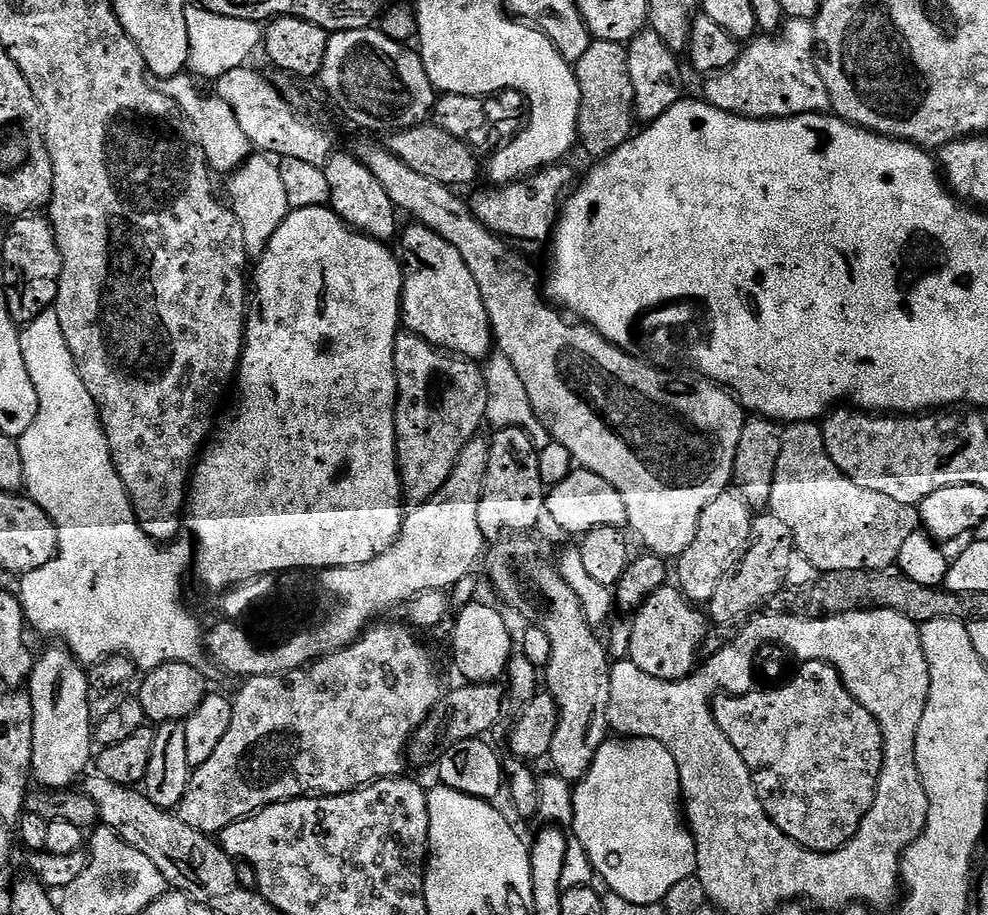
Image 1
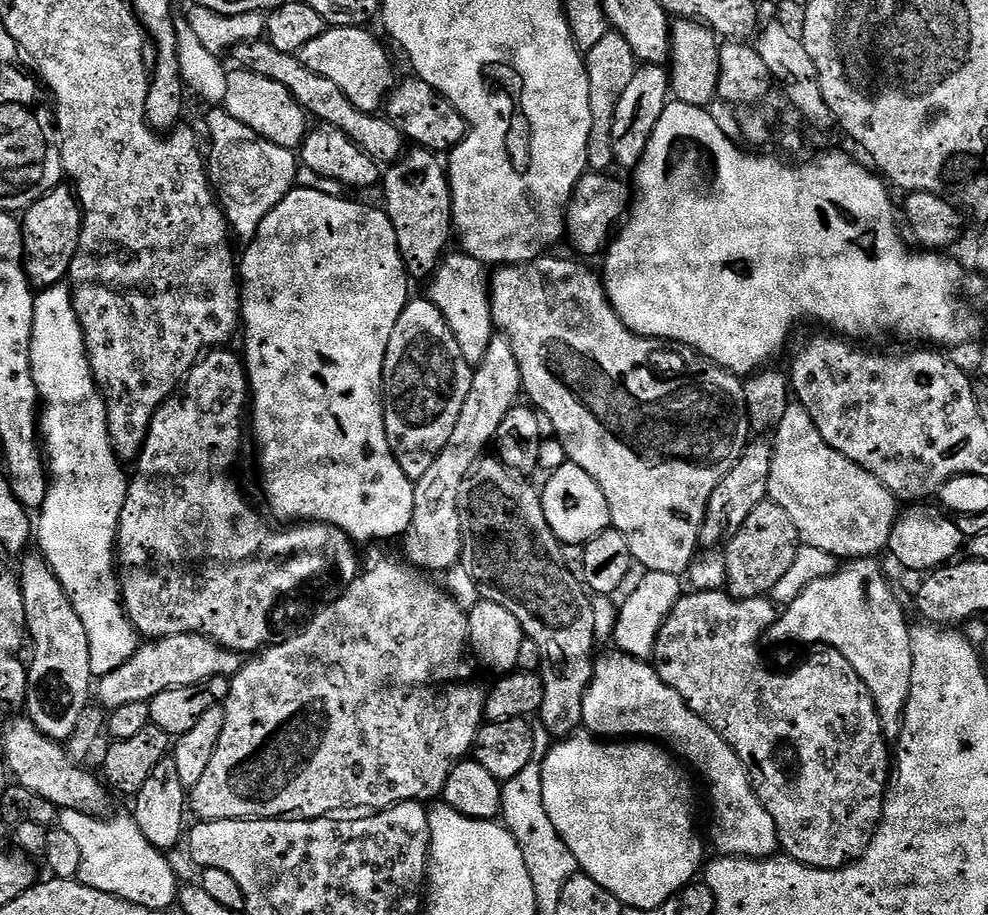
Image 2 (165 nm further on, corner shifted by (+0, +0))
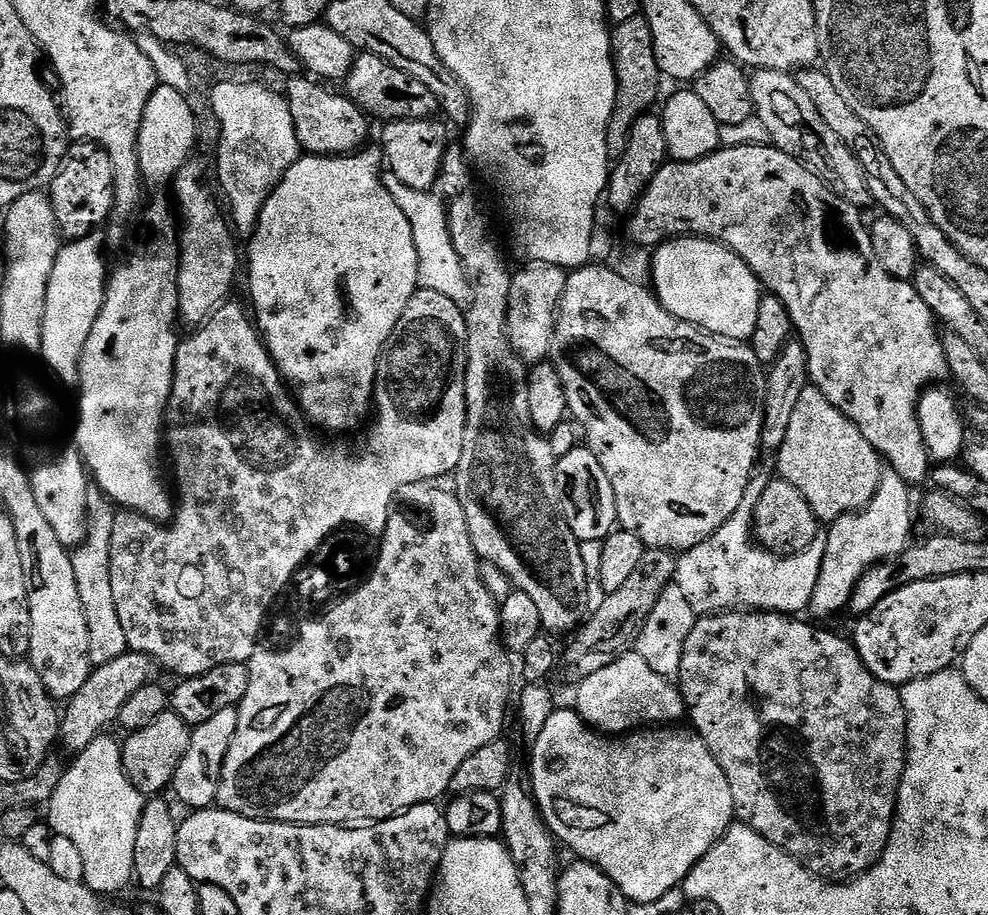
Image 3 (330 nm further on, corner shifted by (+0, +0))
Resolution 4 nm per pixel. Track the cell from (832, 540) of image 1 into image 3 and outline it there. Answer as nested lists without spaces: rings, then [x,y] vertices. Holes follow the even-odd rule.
[[[812,388],[805,389],[802,398],[798,398],[798,406],[794,406],[794,414],[790,417],[790,426],[786,429],[786,438],[780,447],[778,459],[780,459],[780,472],[778,472],[779,479],[785,480],[790,487],[795,488],[796,491],[800,493],[800,497],[804,500],[805,504],[807,504],[809,511],[813,512],[817,521],[820,522],[824,522],[824,520],[825,522],[838,520],[843,516],[850,516],[854,512],[859,512],[861,508],[865,508],[876,493],[882,475],[882,462],[876,453],[868,447],[866,441],[860,437],[859,432],[857,432],[835,408],[829,407],[823,400],[823,397]]]

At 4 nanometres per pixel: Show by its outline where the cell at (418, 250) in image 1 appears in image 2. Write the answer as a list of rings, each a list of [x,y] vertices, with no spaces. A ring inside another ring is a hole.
[[[413,147],[383,173],[383,188],[382,204],[394,226],[394,234],[398,234],[398,250],[404,259],[404,268],[409,277],[431,277],[445,255],[448,231],[451,233],[454,228],[452,188],[441,157],[427,148]]]

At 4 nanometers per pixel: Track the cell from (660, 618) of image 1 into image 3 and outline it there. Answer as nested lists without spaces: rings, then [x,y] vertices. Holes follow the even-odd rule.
[[[721,612],[710,616],[702,616],[697,619],[696,625],[690,630],[690,634],[686,638],[686,644],[682,650],[680,662],[680,674],[678,677],[678,687],[681,696],[684,698],[684,706],[686,709],[687,719],[692,719],[691,727],[694,729],[695,735],[700,737],[710,750],[710,754],[718,762],[720,769],[726,774],[726,778],[730,782],[730,794],[734,794],[734,802],[736,803],[735,819],[739,823],[745,824],[762,838],[766,838],[775,848],[780,848],[787,856],[794,857],[800,864],[801,868],[805,868],[807,872],[811,872],[813,876],[825,882],[843,882],[860,876],[868,871],[873,864],[876,864],[882,858],[882,854],[888,845],[890,830],[892,829],[892,815],[896,812],[896,795],[898,794],[898,786],[900,785],[900,776],[904,773],[904,712],[900,705],[900,693],[895,687],[886,685],[880,680],[876,680],[870,674],[870,670],[866,670],[866,666],[860,661],[860,655],[856,652],[855,647],[851,643],[848,644],[844,640],[826,632],[815,632],[808,624],[803,624],[800,618],[793,618],[788,614],[779,612],[761,612],[759,614],[737,614],[735,612]]]

